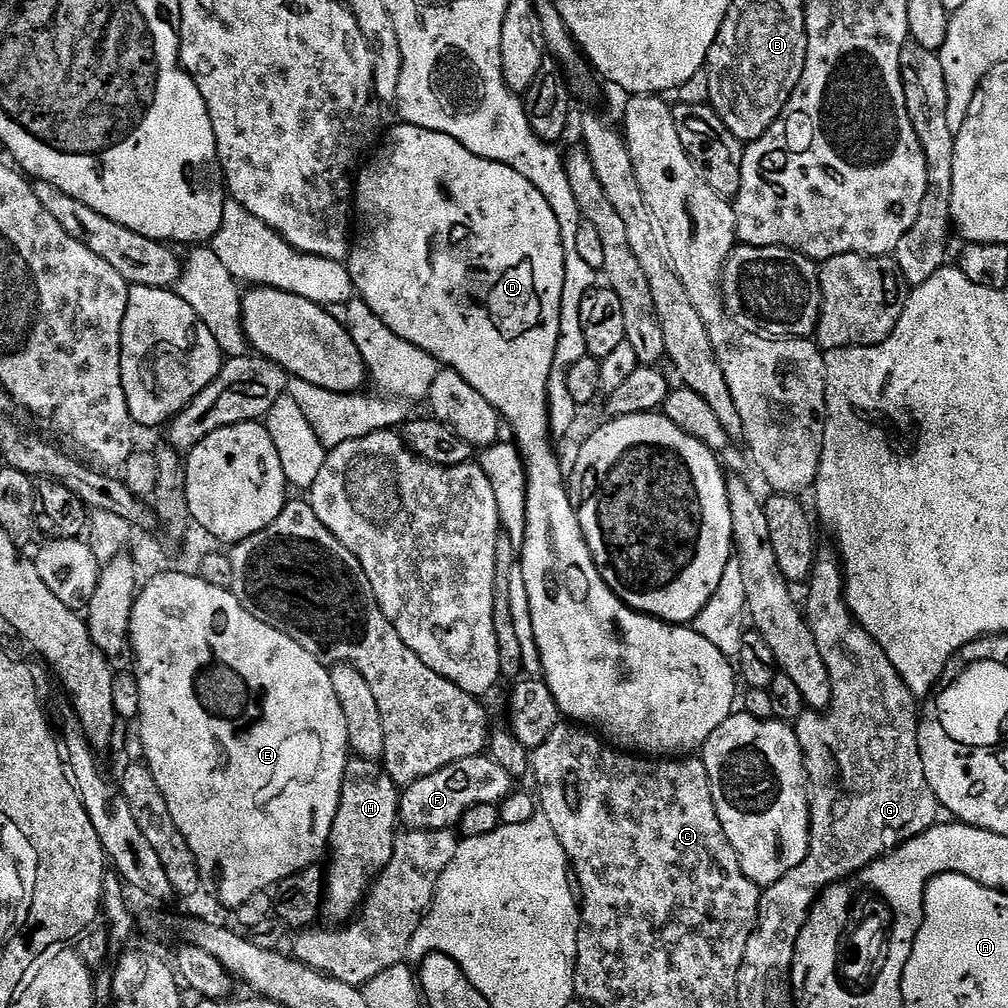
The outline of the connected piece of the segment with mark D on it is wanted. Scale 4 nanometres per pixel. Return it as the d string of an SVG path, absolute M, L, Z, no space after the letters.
M396 122L396 125L388 133L386 132L383 133L378 147L371 153L370 159L359 169L354 180L354 212L357 217L360 215L360 225L357 228L355 225L354 228L354 239L351 241L346 261L348 273L356 287L356 296L364 300L366 306L374 310L376 317L386 326L390 326L394 334L398 334L398 338L406 338L410 346L418 346L418 350L426 350L426 354L434 357L444 368L453 368L458 374L462 374L462 378L466 378L466 382L470 382L470 386L474 386L474 390L478 390L478 394L482 394L482 398L486 398L486 402L494 406L501 421L507 427L509 424L516 431L514 444L523 457L528 488L525 500L525 542L518 549L518 566L522 570L522 578L526 578L526 598L530 602L534 636L540 650L542 678L548 683L550 694L554 694L554 700L560 707L561 717L595 730L605 741L611 742L617 749L629 754L639 754L645 758L684 758L689 754L699 753L710 738L710 734L714 734L714 730L718 730L718 726L722 726L722 722L726 722L726 718L733 715L737 707L737 669L733 661L724 656L722 650L718 650L718 646L706 642L706 638L702 638L702 634L698 634L695 627L667 624L665 620L655 620L644 612L635 612L628 604L620 601L618 594L614 594L610 586L606 586L590 554L590 546L586 546L586 538L582 534L580 525L580 513L570 495L569 485L568 488L564 485L564 468L560 465L555 450L552 449L554 435L548 412L548 383L554 366L555 350L558 349L565 267L562 230L558 226L558 218L554 218L554 210L550 210L550 202L546 202L546 198L542 198L536 185L522 178L518 170L466 150L466 146L450 138L450 134L422 130L422 126L403 122Z

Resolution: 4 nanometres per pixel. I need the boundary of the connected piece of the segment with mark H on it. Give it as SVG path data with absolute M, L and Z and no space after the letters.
M357 756L349 759L342 782L338 814L328 839L332 861L326 864L322 912L325 917L332 919L329 921L333 925L343 925L359 913L375 880L393 857L399 825L399 793L399 787L381 763Z

